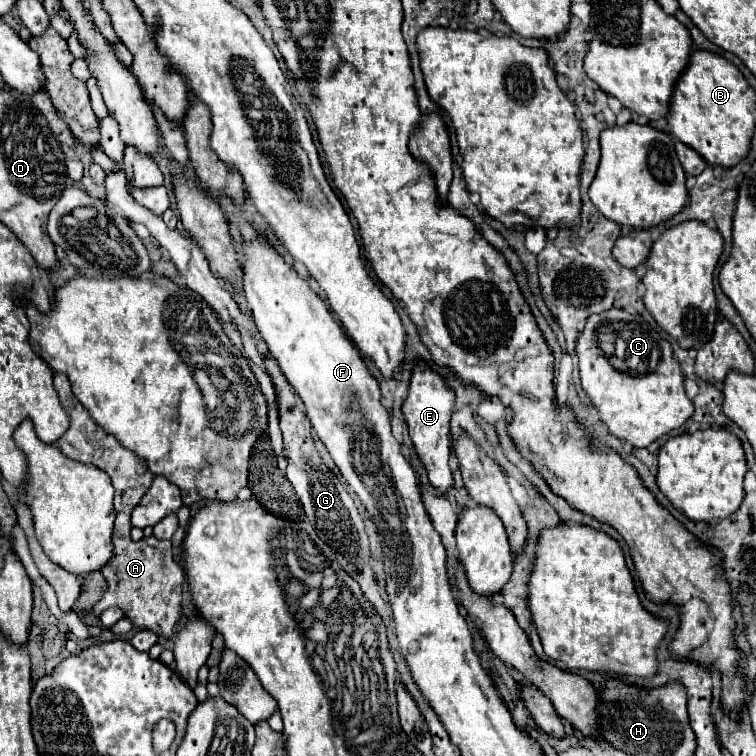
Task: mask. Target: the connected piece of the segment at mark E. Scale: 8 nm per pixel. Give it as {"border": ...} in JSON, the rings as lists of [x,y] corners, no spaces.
{"border":[[[418,361],[412,373],[408,399],[402,405],[402,415],[408,425],[410,441],[416,449],[418,459],[428,471],[428,479],[434,489],[440,493],[448,493],[452,487],[452,471],[448,467],[450,459],[450,419],[454,411],[454,391],[446,385],[446,379],[434,373],[426,361]]]}

